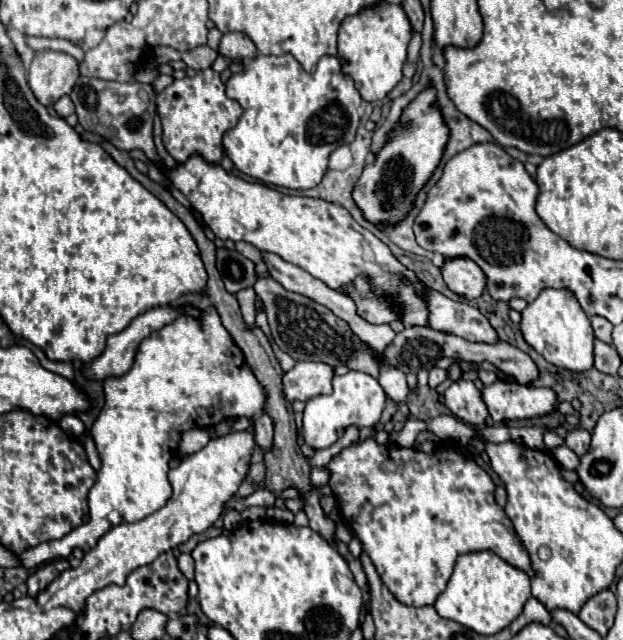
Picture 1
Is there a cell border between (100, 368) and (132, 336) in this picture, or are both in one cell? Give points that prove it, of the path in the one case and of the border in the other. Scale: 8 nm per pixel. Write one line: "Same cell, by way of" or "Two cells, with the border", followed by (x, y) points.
Same cell, by way of (105, 361)

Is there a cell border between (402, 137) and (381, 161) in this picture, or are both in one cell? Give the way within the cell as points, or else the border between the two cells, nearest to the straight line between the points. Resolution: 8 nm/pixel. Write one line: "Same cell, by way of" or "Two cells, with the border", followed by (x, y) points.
Same cell, by way of (394, 152)

